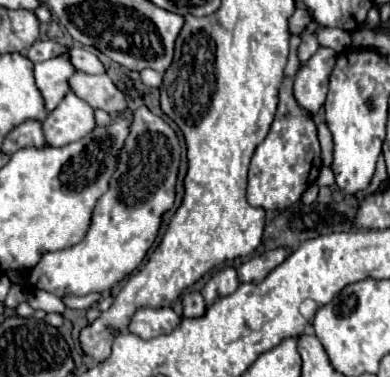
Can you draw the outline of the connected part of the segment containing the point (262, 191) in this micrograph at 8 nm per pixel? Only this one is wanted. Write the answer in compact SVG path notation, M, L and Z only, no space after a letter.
M285 78L279 88L279 106L271 132L257 146L247 184L247 202L263 210L283 210L295 204L307 186L315 183L321 168L321 147L313 118L302 109L293 96L293 80Z

